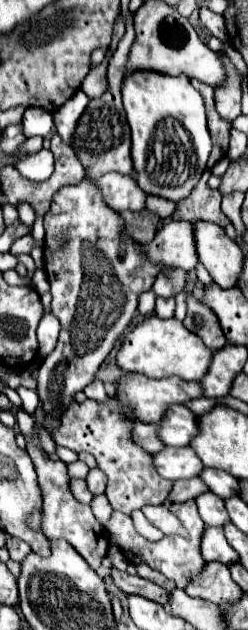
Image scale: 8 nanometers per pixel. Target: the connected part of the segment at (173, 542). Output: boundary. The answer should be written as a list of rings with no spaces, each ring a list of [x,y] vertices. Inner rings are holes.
[[[185,501],[185,503],[173,503],[171,507],[181,507],[181,523],[185,525],[187,529],[187,535],[169,535],[169,537],[163,537],[161,541],[147,541],[143,535],[139,535],[135,529],[133,529],[133,521],[129,515],[123,515],[119,513],[115,517],[115,513],[111,515],[109,523],[107,523],[107,531],[111,535],[111,541],[117,543],[117,547],[123,551],[123,555],[129,559],[129,561],[135,561],[135,563],[147,563],[151,569],[163,573],[165,577],[173,579],[177,583],[177,587],[185,589],[187,583],[199,575],[205,567],[205,559],[201,557],[201,551],[199,551],[199,543],[201,543],[201,537],[203,537],[203,531],[205,531],[205,523],[203,519],[199,519],[199,511],[195,507],[195,501]]]

